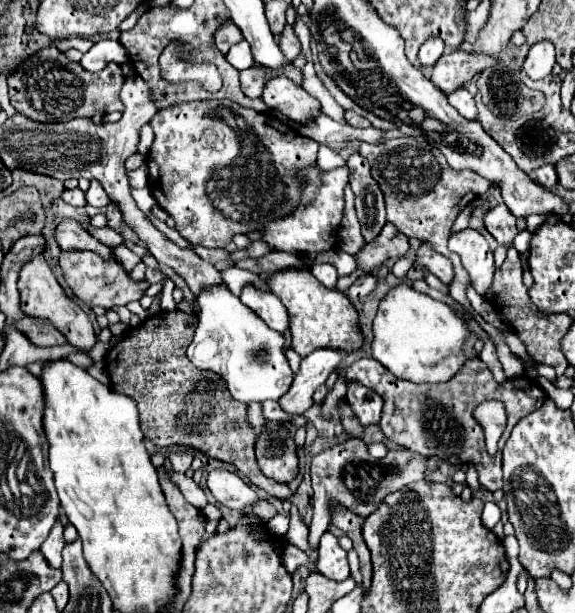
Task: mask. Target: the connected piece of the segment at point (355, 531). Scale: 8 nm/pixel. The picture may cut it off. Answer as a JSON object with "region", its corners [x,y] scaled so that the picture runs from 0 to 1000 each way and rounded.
{"region":[[[584,830],[581,834],[581,847],[577,853],[584,860],[591,860],[616,886],[616,899],[623,902],[626,909],[626,935],[630,935],[630,954],[633,954],[633,964],[643,961],[643,948],[647,948],[647,918],[643,918],[643,899],[633,886],[633,876],[630,876],[630,856],[633,856],[633,847],[602,834],[602,830]]]}

